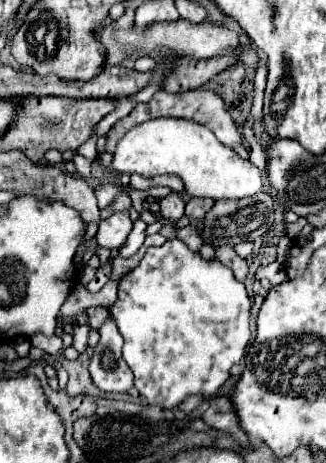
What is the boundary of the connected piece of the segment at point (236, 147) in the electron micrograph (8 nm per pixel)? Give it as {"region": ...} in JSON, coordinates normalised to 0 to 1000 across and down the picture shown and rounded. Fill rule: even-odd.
{"region":[[[595,192],[595,197],[564,197],[564,201],[509,201],[509,197],[485,197],[460,222],[429,222],[393,253],[368,257],[350,279],[331,287],[331,309],[325,309],[325,326],[344,330],[350,326],[350,309],[362,309],[362,300],[399,279],[417,274],[423,266],[442,266],[454,257],[479,257],[479,253],[558,253],[558,257],[589,257],[601,266],[620,266],[632,274],[644,274],[644,283],[656,283],[656,292],[669,300],[699,300],[699,317],[712,326],[724,326],[730,339],[761,343],[761,322],[742,313],[742,292],[724,279],[718,257],[706,253],[706,244],[693,240],[675,205],[632,197],[632,192]]]}

